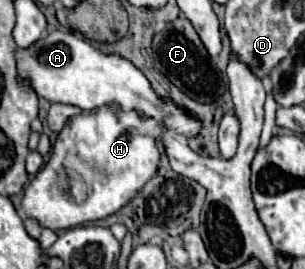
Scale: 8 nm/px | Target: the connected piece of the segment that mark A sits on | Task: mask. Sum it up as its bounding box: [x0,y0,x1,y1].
[17,30,201,138]

